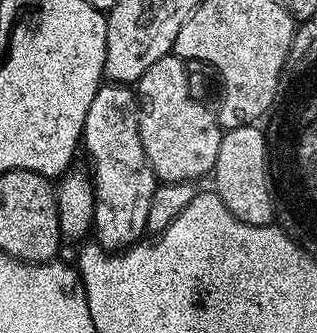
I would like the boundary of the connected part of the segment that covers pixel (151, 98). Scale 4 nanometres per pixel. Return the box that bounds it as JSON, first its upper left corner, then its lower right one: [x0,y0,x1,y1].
[134,54,222,182]

